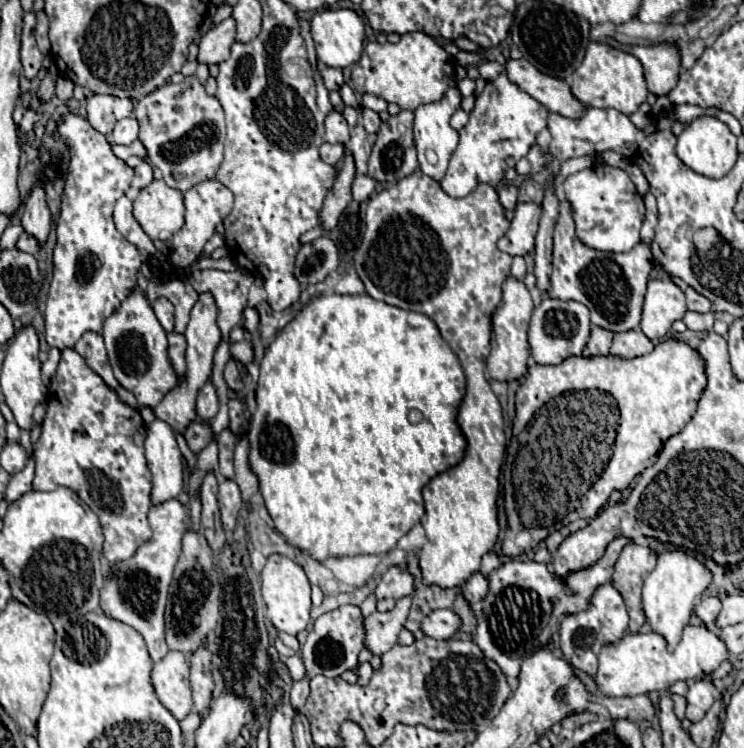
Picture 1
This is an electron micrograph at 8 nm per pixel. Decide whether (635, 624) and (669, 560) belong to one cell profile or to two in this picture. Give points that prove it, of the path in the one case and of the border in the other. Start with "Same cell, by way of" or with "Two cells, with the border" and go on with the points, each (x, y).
Two cells, with the border (646, 622), (647, 617), (645, 616), (645, 611), (642, 605), (642, 589), (646, 577), (655, 569), (658, 556)

